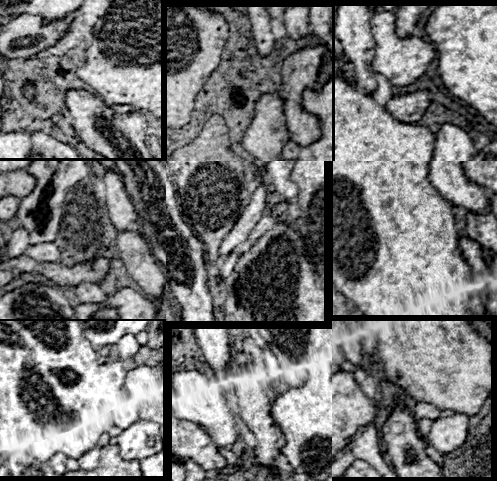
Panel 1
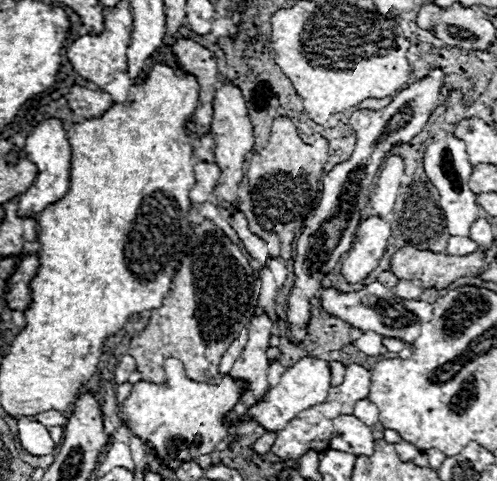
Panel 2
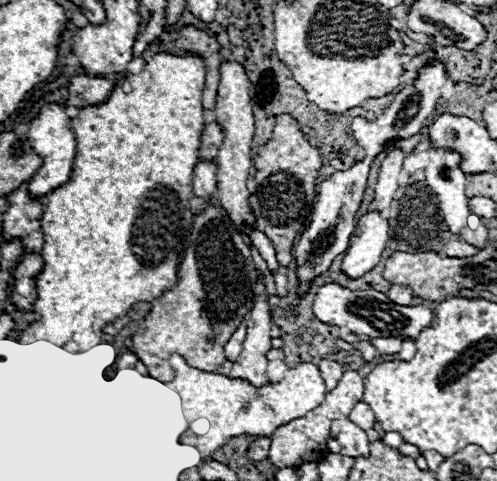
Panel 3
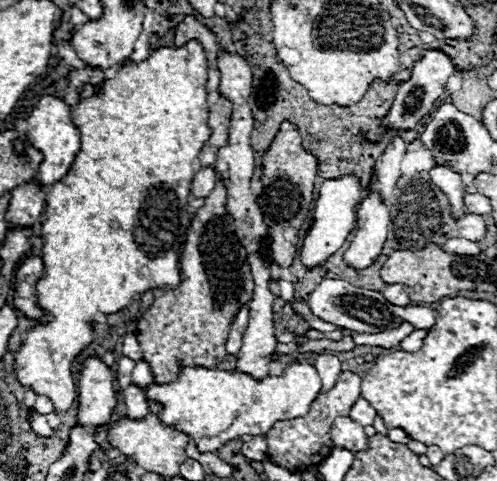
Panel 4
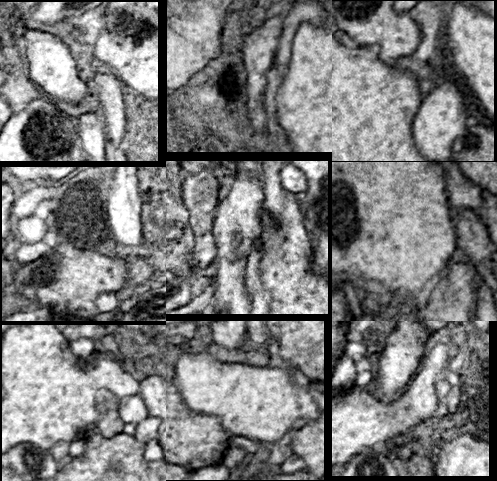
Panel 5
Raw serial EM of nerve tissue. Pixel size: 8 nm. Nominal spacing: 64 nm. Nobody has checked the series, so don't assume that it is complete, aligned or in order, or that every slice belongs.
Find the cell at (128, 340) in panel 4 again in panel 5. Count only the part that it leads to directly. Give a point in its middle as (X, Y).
(355, 351)

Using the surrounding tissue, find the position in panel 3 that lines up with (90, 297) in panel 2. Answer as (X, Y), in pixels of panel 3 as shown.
(93, 291)

